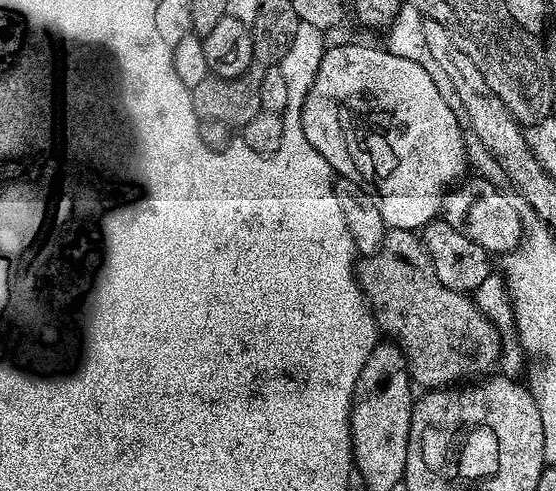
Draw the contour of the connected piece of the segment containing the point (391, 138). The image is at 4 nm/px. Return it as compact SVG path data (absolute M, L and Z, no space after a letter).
M342 43L339 47L330 45L326 48L324 57L320 61L320 69L316 71L316 77L308 89L302 106L302 124L304 135L308 137L308 141L312 141L312 149L320 153L322 162L327 163L334 170L335 176L341 177L347 183L356 184L366 194L372 205L380 209L380 217L384 217L387 228L418 233L433 219L439 218L444 193L451 190L467 174L465 173L466 139L462 136L461 125L458 124L459 112L457 110L454 112L450 106L452 106L451 100L440 97L440 89L436 89L436 81L432 81L432 76L428 73L428 69L424 69L424 65L416 61L408 61L408 57L396 57L393 49L386 48L385 51L382 47L369 47L366 43Z

